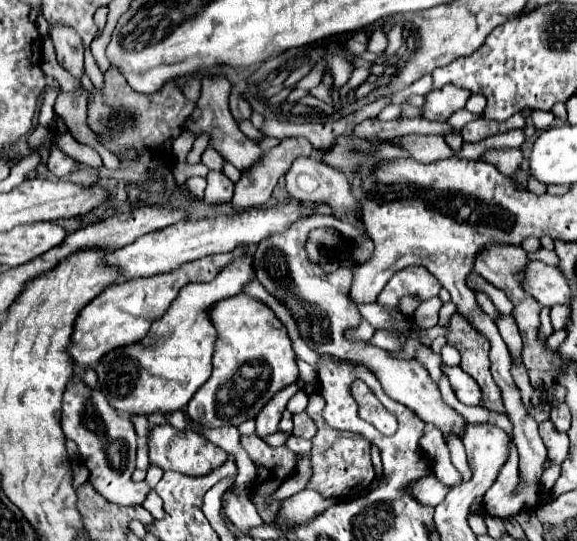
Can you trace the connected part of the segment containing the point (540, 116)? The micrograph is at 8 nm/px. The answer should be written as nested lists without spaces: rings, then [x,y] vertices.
[[[531,111],[531,121],[533,121],[533,125],[535,125],[539,131],[547,129],[547,127],[551,125],[553,119],[555,119],[553,113],[545,113],[545,111]]]

